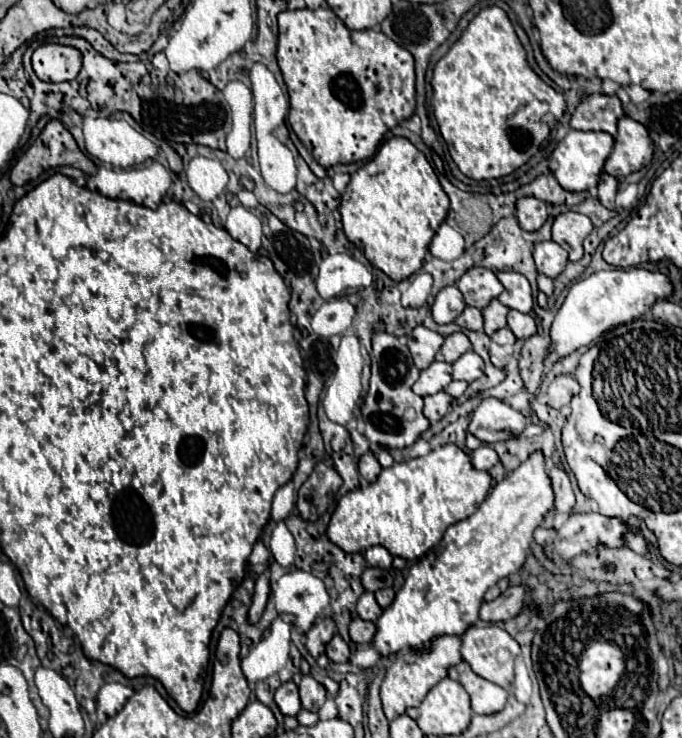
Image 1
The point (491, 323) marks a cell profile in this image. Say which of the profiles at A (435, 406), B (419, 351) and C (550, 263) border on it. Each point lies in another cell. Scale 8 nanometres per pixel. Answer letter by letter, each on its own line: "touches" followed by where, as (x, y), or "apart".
A: apart
B: apart
C: apart

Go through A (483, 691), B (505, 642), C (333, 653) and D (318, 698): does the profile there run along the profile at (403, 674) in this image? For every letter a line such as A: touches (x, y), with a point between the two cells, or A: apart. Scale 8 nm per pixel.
A: touches (451, 666)
B: touches (460, 648)
C: apart
D: apart

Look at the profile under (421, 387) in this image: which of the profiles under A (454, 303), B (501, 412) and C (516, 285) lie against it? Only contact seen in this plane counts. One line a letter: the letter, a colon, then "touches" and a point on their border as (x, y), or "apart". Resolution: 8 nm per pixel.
A: apart
B: apart
C: apart

